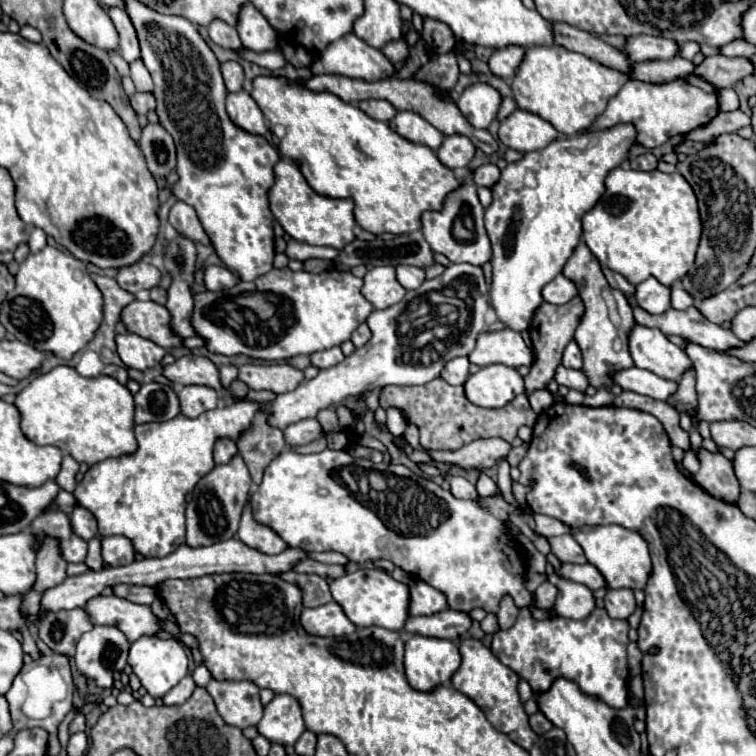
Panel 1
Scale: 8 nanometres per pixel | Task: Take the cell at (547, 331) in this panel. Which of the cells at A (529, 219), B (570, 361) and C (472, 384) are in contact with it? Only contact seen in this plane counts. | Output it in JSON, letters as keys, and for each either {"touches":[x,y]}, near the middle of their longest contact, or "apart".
{"A":{"touches":[533,315]},"B":{"touches":[563,350]},"C":{"touches":[524,384]}}

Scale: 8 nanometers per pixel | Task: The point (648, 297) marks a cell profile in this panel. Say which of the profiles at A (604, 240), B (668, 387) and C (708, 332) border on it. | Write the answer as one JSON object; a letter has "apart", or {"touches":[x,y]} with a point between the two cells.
{"A":{"touches":[656,279]},"B":"apart","C":{"touches":[650,312]}}

